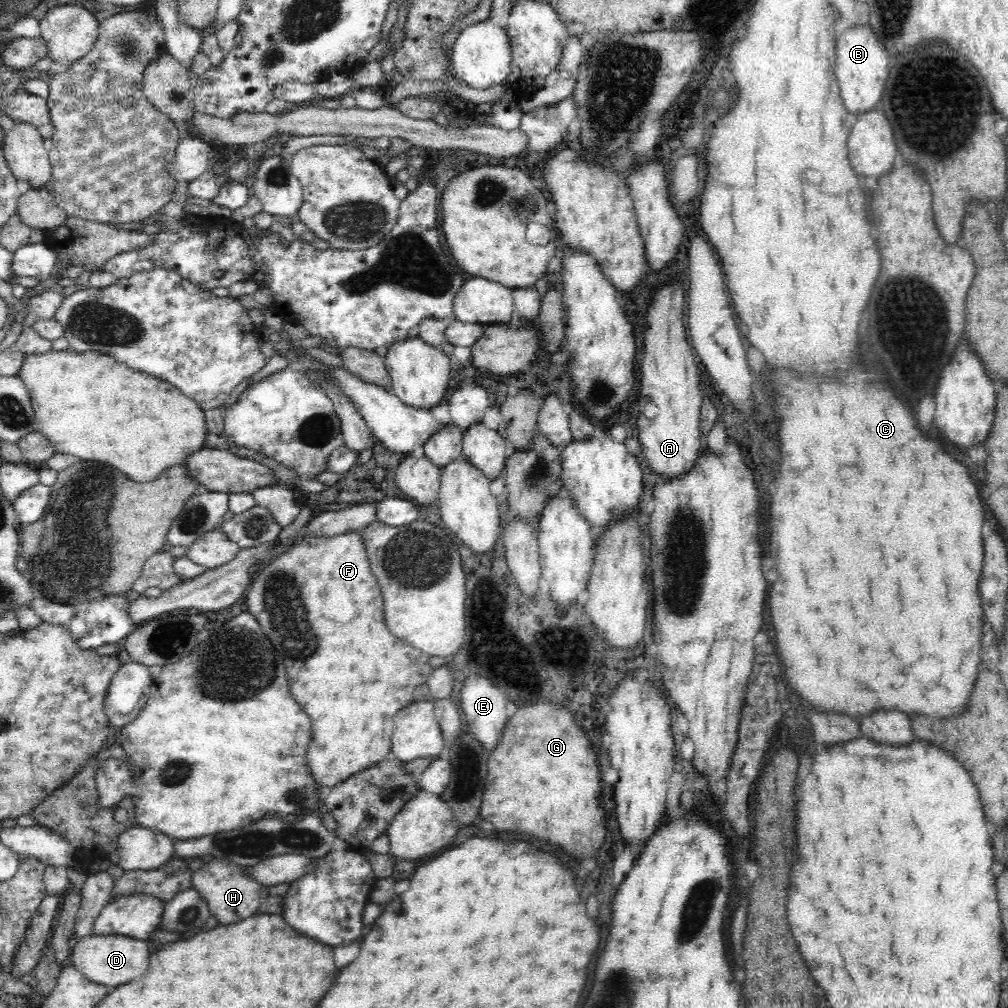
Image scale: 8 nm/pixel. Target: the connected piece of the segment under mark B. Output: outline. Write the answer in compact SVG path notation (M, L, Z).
M868 26L844 29L842 36L837 36L834 75L840 87L844 107L852 120L857 115L874 109L878 104L884 92L884 82L888 78L888 54Z

